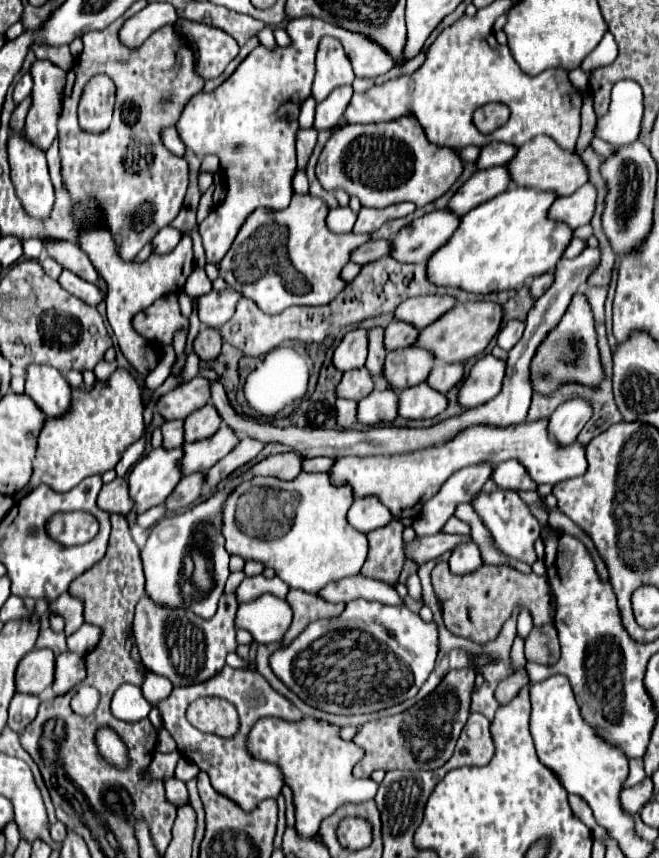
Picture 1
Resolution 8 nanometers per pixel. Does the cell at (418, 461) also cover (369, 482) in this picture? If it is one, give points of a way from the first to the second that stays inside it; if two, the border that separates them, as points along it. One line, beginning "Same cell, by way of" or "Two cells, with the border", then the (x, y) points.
Same cell, by way of (393, 472)

